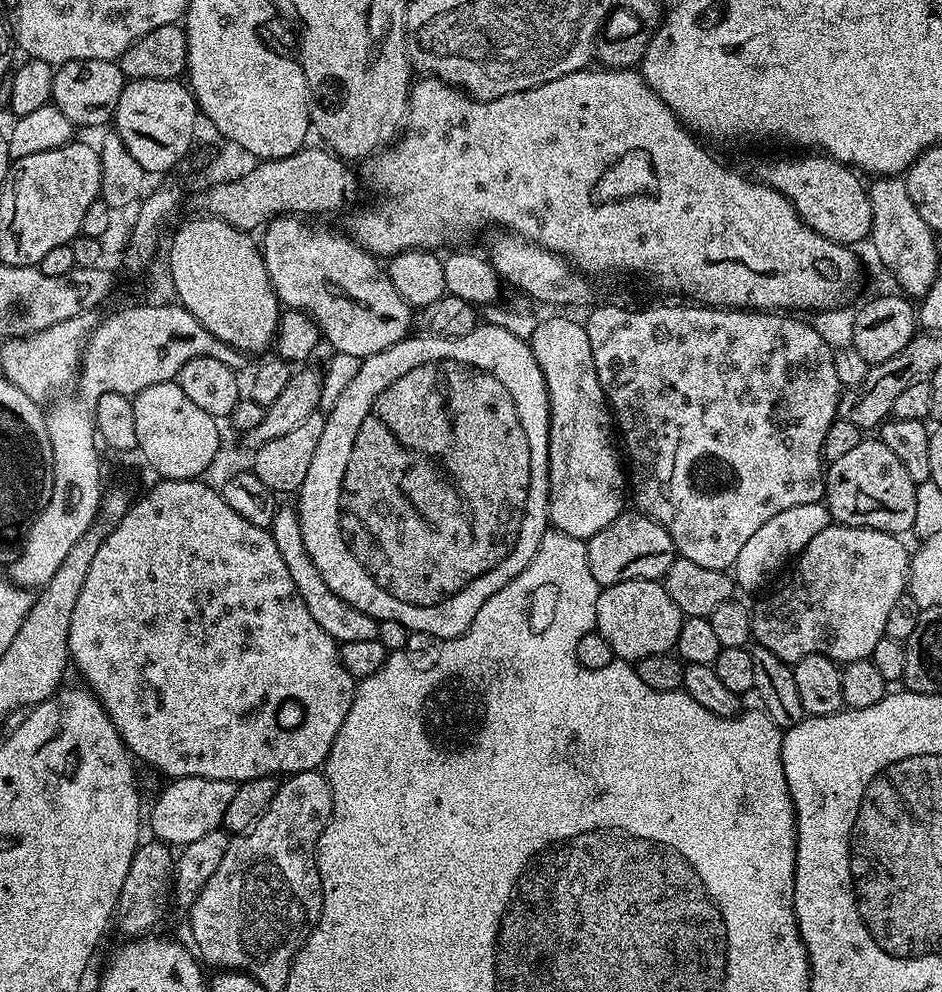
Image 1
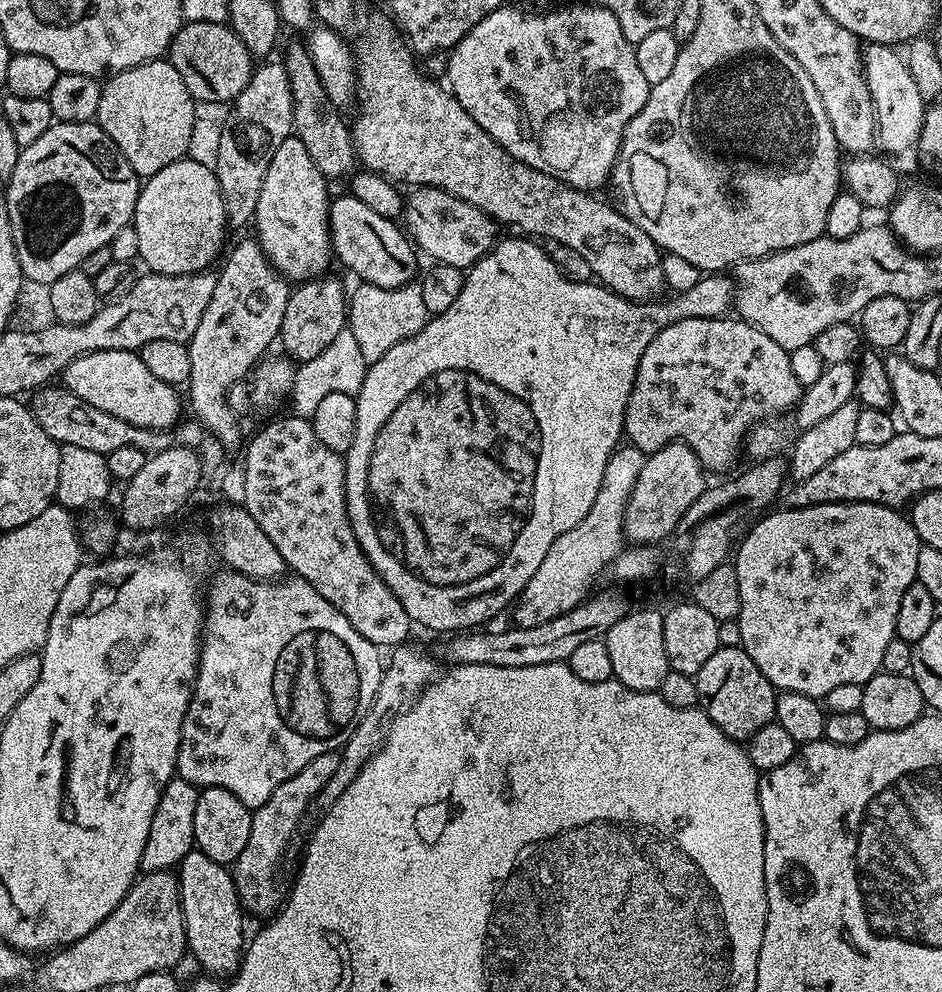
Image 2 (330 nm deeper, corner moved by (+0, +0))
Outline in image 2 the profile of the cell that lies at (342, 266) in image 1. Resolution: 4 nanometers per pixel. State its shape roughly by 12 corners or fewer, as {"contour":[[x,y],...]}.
{"contour":[[296,135],[275,150],[254,236],[289,282],[333,263],[329,181]]}

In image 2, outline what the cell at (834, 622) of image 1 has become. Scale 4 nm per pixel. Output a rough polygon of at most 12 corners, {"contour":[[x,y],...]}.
{"contour":[[881,504],[772,510],[740,647],[825,698],[881,671],[922,545]]}

